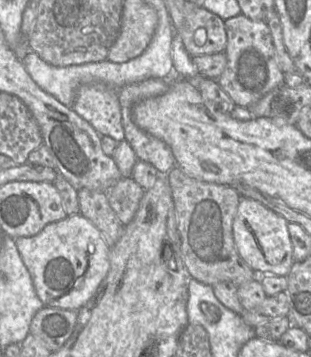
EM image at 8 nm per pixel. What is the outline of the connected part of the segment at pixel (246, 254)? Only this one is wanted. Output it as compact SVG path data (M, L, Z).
M242 198L233 220L233 238L238 254L258 275L287 276L293 263L288 221L262 203Z

